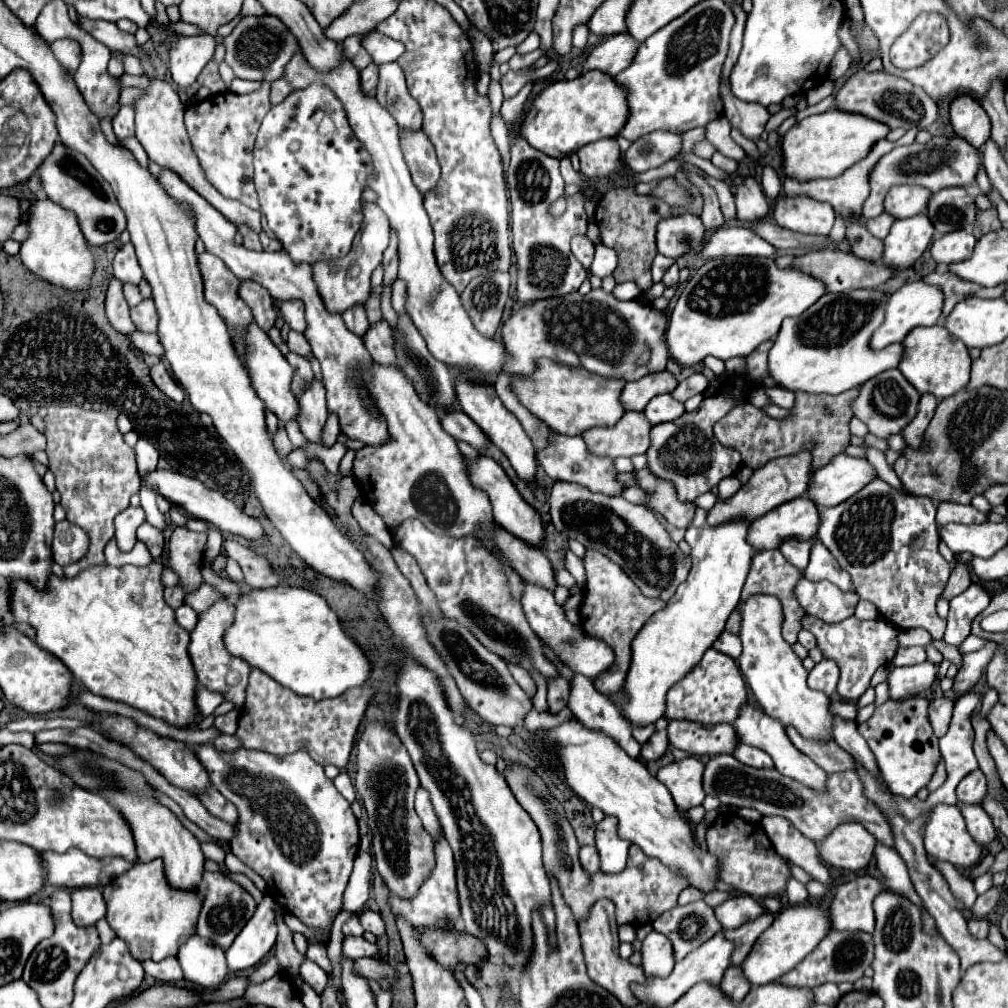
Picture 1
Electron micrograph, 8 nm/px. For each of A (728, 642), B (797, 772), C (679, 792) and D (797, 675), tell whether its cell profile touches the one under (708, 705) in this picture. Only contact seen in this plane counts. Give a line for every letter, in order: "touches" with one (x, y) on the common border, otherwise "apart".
A: touches (723, 653)
B: touches (737, 712)
C: apart
D: touches (740, 671)

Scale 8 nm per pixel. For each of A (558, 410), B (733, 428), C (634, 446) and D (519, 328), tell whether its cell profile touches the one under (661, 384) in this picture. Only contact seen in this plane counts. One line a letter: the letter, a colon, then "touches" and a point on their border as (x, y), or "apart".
A: touches (620, 397)
B: apart
C: touches (635, 410)
D: touches (645, 375)

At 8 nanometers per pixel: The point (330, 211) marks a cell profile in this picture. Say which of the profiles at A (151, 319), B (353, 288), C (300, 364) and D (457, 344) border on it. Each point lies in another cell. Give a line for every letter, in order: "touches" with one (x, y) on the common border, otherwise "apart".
A: apart
B: touches (353, 240)
C: apart
D: touches (346, 117)

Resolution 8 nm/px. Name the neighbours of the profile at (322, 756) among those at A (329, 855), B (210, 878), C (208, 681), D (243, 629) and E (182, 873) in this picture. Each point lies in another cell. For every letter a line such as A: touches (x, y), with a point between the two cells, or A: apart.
A: touches (285, 755)
B: apart
C: touches (245, 689)
D: touches (299, 693)
E: apart

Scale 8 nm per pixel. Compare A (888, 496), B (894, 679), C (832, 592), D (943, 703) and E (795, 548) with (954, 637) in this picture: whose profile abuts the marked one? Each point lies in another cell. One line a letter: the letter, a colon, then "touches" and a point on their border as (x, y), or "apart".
A: touches (945, 629)
B: apart
C: apart
D: apart
E: apart

